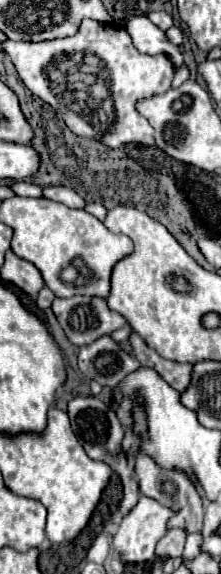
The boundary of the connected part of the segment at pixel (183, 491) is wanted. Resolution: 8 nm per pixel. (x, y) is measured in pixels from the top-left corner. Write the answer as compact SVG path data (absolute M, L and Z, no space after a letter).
M137 451L133 457L133 467L135 467L135 475L139 481L139 491L151 499L157 499L161 505L167 505L171 509L175 509L177 513L171 517L169 527L181 527L187 533L193 531L201 531L201 521L203 521L203 505L201 499L191 483L191 479L181 471L181 469L161 469L153 457L145 455L143 451Z

